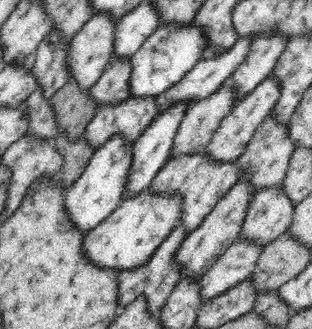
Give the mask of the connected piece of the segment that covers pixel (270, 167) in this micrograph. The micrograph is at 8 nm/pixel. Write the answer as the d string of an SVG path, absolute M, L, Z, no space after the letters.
M276 108L266 116L264 124L256 130L256 136L252 138L252 144L248 146L248 150L238 158L242 172L250 170L252 172L252 184L256 188L256 192L264 186L272 186L272 184L282 184L288 168L290 168L290 160L294 156L296 150L296 142L290 136L290 124L280 124L280 118L276 114Z

